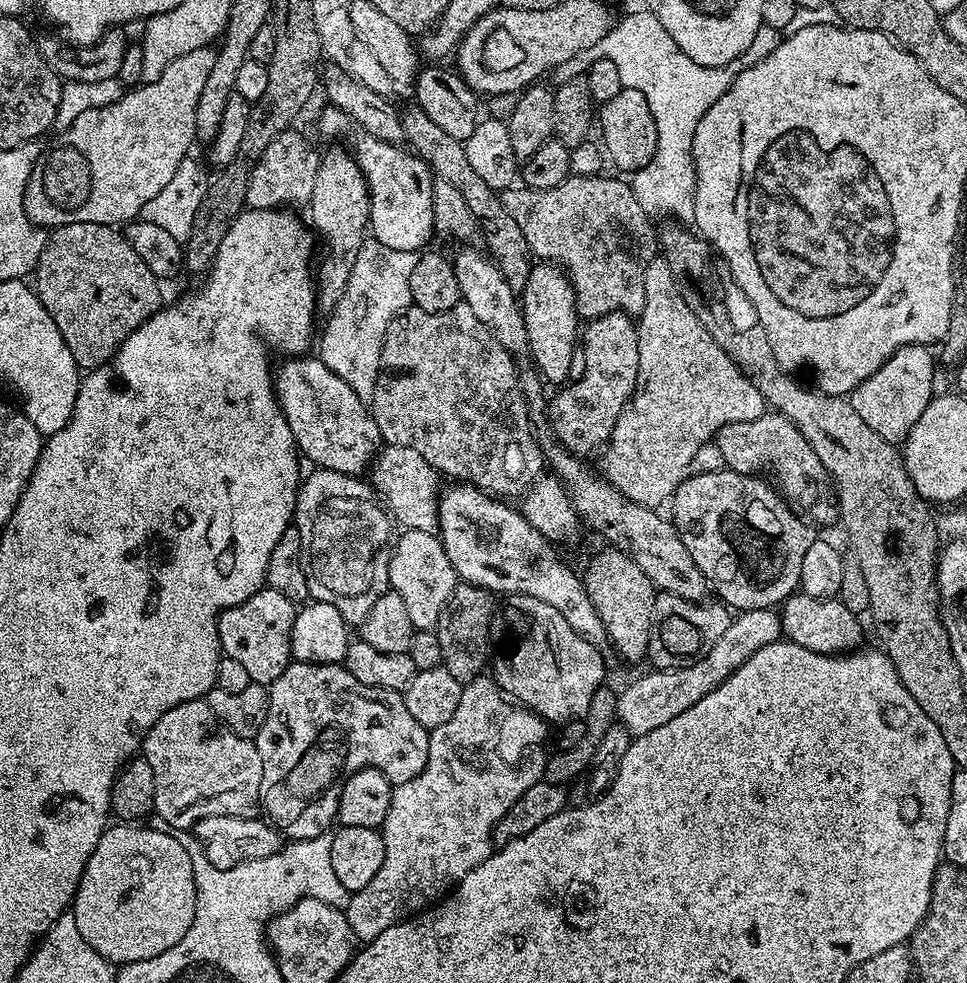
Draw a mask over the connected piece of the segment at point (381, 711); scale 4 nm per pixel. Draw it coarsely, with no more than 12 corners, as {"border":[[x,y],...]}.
{"border":[[340,664],[267,685],[260,803],[289,841],[333,827],[342,786],[426,766],[400,692]]}

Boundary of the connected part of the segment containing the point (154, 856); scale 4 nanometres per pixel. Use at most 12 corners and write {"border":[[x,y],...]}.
{"border":[[105,828],[70,910],[113,966],[190,930],[184,840]]}

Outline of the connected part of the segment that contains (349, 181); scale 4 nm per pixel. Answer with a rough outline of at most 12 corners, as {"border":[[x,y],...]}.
{"border":[[324,152],[308,203],[326,242],[317,305],[335,307],[369,227],[355,157]]}

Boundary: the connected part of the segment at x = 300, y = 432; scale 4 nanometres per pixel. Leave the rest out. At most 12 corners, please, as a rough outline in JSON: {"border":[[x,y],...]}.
{"border":[[315,355],[274,372],[299,455],[363,477],[371,407]]}

